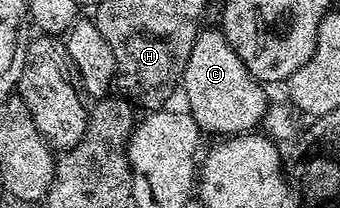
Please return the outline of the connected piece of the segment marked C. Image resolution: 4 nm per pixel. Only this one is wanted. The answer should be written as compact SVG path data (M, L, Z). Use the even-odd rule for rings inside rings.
M202 29L194 36L192 53L188 53L188 65L184 65L180 80L180 91L186 94L188 112L207 136L233 137L253 132L263 122L268 108L267 88L252 77L218 29Z

